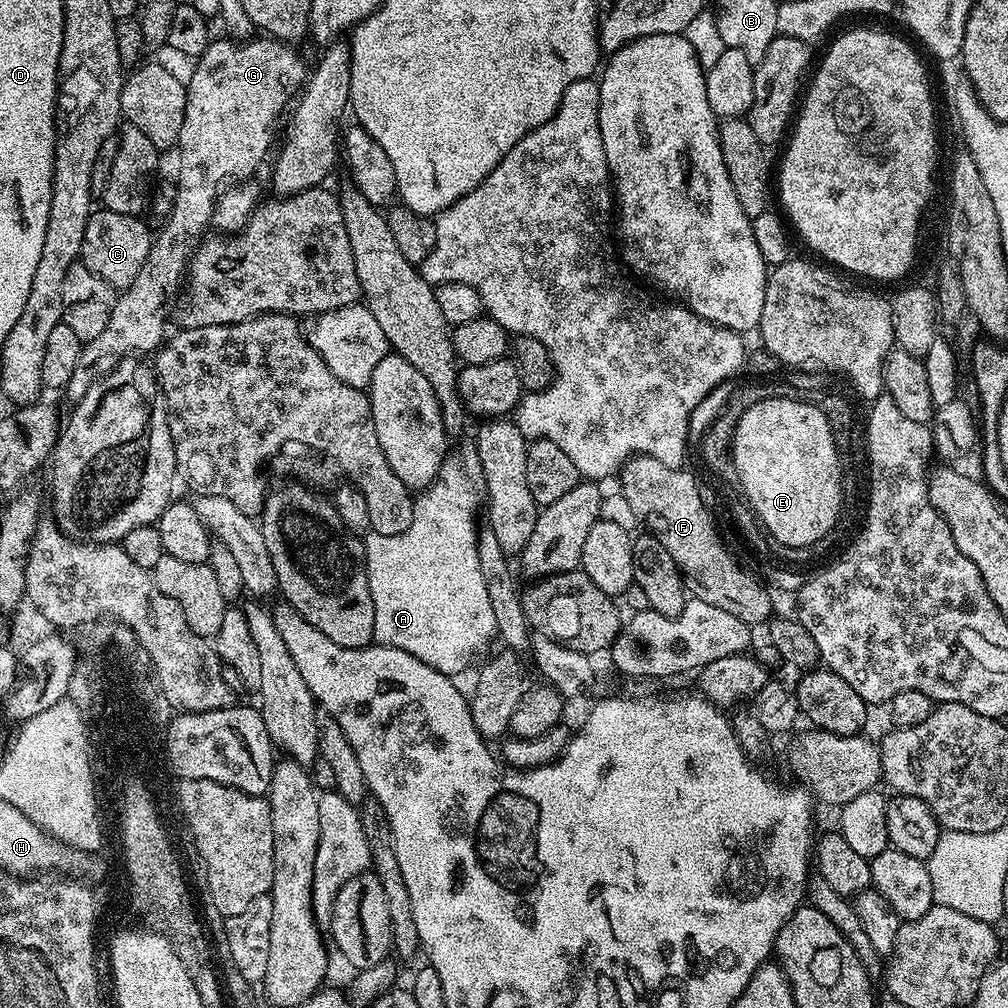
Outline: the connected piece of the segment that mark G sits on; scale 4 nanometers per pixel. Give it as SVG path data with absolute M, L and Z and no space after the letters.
M213 39L195 61L196 69L186 80L185 118L178 141L180 178L175 181L176 201L166 217L168 225L155 233L150 254L146 262L142 262L142 270L138 270L138 278L117 295L106 330L81 347L78 367L66 389L69 401L84 397L86 390L113 367L117 358L144 354L140 352L152 354L165 343L168 299L185 283L194 245L205 235L204 227L209 227L217 196L226 182L239 182L257 175L256 167L263 162L272 144L271 128L283 114L284 107L286 112L290 101L303 89L306 68L304 72L299 54L292 49L295 47L283 40L256 39L243 42Z

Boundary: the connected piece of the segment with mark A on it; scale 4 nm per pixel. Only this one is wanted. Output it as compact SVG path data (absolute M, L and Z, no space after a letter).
M452 458L445 459L440 466L440 472L436 479L423 489L419 498L415 501L412 510L412 521L410 526L402 534L383 536L377 532L369 531L363 537L364 541L364 566L368 573L368 585L370 586L370 598L374 602L374 640L377 645L385 648L397 648L404 650L414 658L426 662L426 666L437 668L444 675L458 676L468 666L468 659L476 656L488 644L488 639L496 636L496 623L494 622L494 610L490 610L490 598L484 592L482 582L482 570L478 566L478 546L476 537L478 535L478 523L476 524L476 488L468 477L468 472Z

